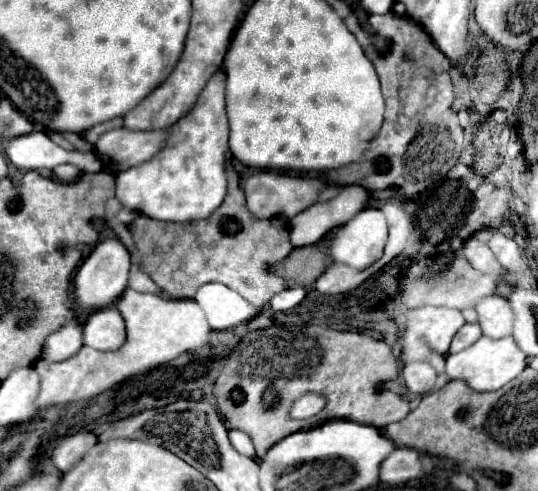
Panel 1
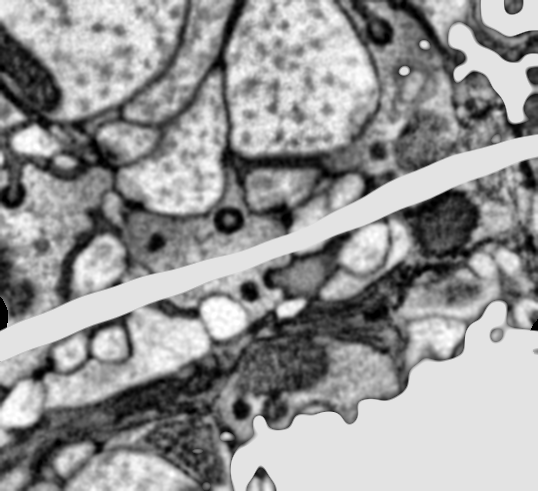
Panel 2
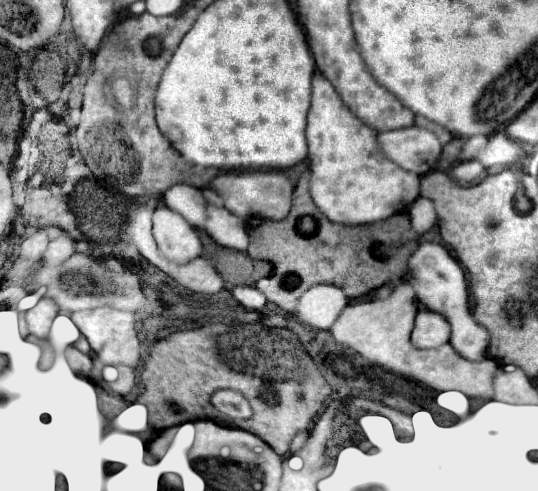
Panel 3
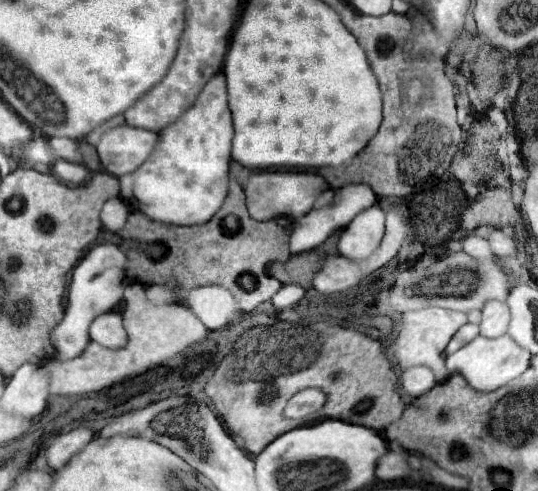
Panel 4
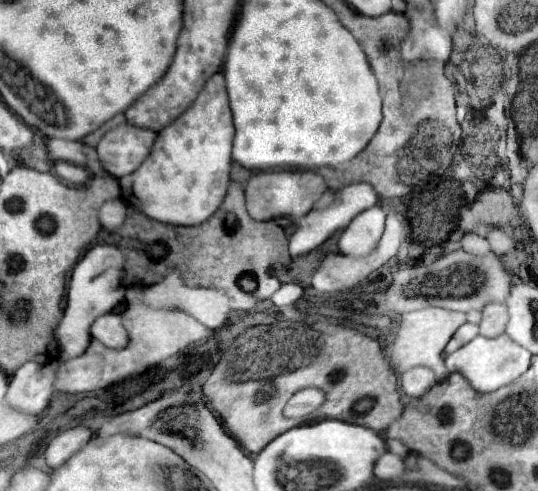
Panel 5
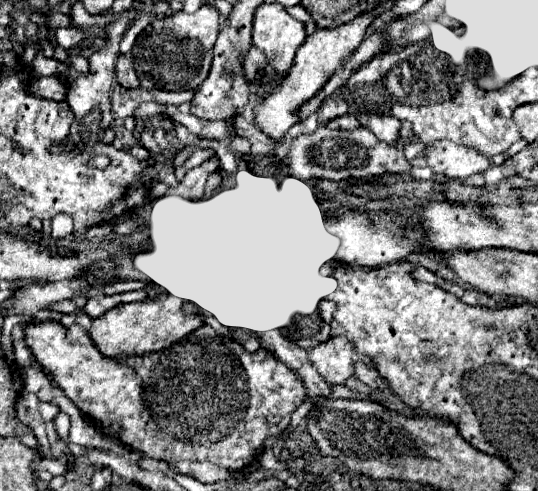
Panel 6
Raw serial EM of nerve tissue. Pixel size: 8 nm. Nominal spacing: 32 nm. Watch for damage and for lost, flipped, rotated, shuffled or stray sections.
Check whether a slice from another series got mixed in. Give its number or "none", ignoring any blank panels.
6

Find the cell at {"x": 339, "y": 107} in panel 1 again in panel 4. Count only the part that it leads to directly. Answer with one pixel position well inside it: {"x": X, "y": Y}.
{"x": 302, "y": 95}

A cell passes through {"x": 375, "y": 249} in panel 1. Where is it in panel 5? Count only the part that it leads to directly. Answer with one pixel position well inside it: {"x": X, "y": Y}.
{"x": 360, "y": 239}

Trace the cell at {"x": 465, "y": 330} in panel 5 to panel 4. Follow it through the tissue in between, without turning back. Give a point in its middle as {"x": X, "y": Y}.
{"x": 462, "y": 338}

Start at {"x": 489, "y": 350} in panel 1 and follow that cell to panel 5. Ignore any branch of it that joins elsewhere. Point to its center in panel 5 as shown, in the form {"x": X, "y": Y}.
{"x": 486, "y": 363}

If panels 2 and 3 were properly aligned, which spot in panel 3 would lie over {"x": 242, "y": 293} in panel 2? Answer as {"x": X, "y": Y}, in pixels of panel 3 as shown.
{"x": 298, "y": 283}

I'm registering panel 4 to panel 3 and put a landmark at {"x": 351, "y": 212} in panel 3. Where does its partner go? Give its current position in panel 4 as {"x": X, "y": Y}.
{"x": 186, "y": 212}

